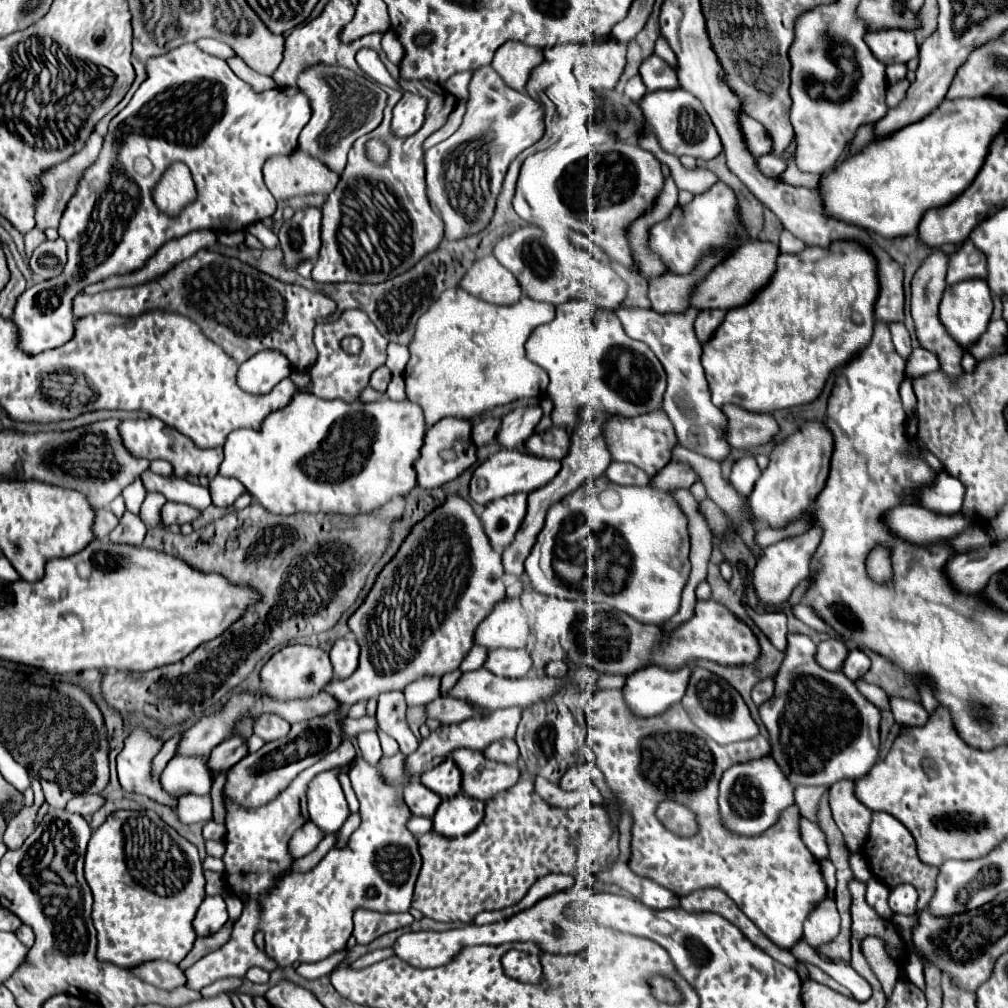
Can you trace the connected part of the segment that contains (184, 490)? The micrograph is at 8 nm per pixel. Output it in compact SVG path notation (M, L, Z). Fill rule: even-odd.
M144 471L142 481L148 492L160 492L166 495L168 501L180 501L184 505L196 507L198 511L204 511L212 503L206 487L188 482L185 478L175 475L164 477L152 471Z

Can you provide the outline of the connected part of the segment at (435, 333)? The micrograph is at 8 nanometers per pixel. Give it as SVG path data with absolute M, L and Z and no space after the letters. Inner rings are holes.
M460 287L444 291L444 295L440 295L440 299L436 299L418 319L414 339L408 345L410 359L404 369L406 397L424 409L426 425L432 427L444 417L474 419L474 415L484 415L486 411L508 405L512 401L544 395L548 387L548 373L526 359L524 343L538 325L550 323L554 319L554 313L554 305L538 303L526 297L514 305L498 307L462 291Z

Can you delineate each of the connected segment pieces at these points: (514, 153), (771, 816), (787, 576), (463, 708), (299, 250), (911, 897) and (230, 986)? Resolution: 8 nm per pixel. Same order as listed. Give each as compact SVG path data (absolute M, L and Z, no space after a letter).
M492 67L476 69L468 91L470 99L460 129L424 153L426 193L446 225L446 239L462 239L488 225L508 165L544 135L542 105L508 87Z
M768 755L726 769L720 779L718 803L724 825L730 831L738 831L742 835L760 835L772 827L772 823L776 823L786 807L794 803L794 785L784 777L778 763Z
M810 527L806 533L802 533L798 537L790 537L790 539L784 539L780 543L774 543L774 545L766 547L762 551L762 555L758 557L758 563L756 563L756 567L752 571L752 577L750 577L750 585L752 585L758 601L762 601L764 605L786 603L792 589L808 577L810 559L814 555L818 543L820 543L820 529Z
M450 697L434 699L432 703L428 703L426 709L428 709L428 717L438 719L440 723L460 723L472 717L480 717L480 713L474 707Z
M304 207L294 213L290 223L278 229L278 241L286 267L294 269L304 259L316 259L320 251L320 219L318 207Z
M898 885L890 893L890 909L900 915L914 915L916 901L918 901L918 895L912 885Z
M220 979L220 981L204 987L202 989L202 995L204 997L212 997L212 995L218 995L218 993L228 993L228 991L234 991L236 993L240 989L240 985L242 985L240 979Z

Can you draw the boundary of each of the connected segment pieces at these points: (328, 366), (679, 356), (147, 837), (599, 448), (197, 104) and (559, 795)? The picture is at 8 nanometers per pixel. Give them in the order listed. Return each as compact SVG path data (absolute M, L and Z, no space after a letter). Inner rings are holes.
M344 311L332 321L318 323L314 329L314 343L318 349L318 361L312 367L312 393L322 399L344 399L344 401L356 401L360 391L368 387L368 379L376 367L382 367L386 361L386 347L388 341L378 333L378 329L372 325L368 315L364 311ZM344 337L360 337L362 339L362 351L358 355L348 355L340 347L340 339Z
M690 308L682 315L660 315L652 309L618 309L616 315L624 325L624 331L628 337L636 341L644 341L654 355L660 359L666 375L668 385L664 391L664 405L662 409L670 417L676 435L680 437L680 445L688 447L690 451L696 451L700 455L706 455L714 461L722 461L730 445L726 443L726 417L724 413L712 405L710 401L710 389L704 377L704 369L700 365L702 345L696 339L694 333L694 321L701 310Z
M114 811L92 833L86 851L86 881L94 895L92 921L98 931L96 959L122 969L132 969L148 961L180 963L194 947L196 931L192 919L204 901L204 875L198 849L166 825L154 811Z
M602 413L598 415L592 423L584 423L584 421L578 421L576 423L576 429L578 429L578 435L574 437L572 441L572 447L570 447L570 453L562 459L562 471L546 485L546 487L540 487L536 491L530 493L528 497L528 511L526 511L526 517L514 537L514 541L510 543L510 547L504 549L502 553L502 565L504 565L504 571L508 575L522 575L524 571L524 561L526 557L530 555L530 549L536 541L536 535L540 533L540 529L544 527L544 517L546 517L546 511L552 503L558 503L560 499L564 499L568 493L576 491L576 487L580 487L580 483L584 483L584 479L588 477L600 477L604 475L606 467L612 463L610 459L610 451L604 443L604 435L602 435L602 425L608 421L610 413Z
M186 43L186 45L182 45L182 47L178 47L178 49L170 51L170 53L166 53L166 55L162 55L162 57L152 57L152 59L148 61L148 79L138 87L138 91L134 93L130 105L128 105L122 113L118 113L118 117L110 123L110 129L108 129L108 135L104 137L104 147L102 147L102 151L100 151L98 161L96 161L96 163L86 171L86 175L82 177L76 195L70 199L70 203L68 203L68 207L66 207L66 211L64 211L64 215L62 215L62 219L60 219L58 235L68 243L68 263L66 263L66 267L64 267L64 273L58 275L58 277L54 277L54 279L50 279L50 281L42 281L42 283L36 283L36 285L28 287L28 289L20 295L20 299L18 299L18 303L16 303L16 309L14 309L14 317L12 317L12 319L14 319L14 323L16 323L18 329L20 329L20 349L22 349L24 353L36 355L36 353L42 353L42 351L46 351L46 349L56 349L56 347L68 343L68 339L72 339L72 335L74 335L74 323L76 323L76 317L72 315L72 299L74 299L78 293L82 293L86 285L104 281L104 279L108 279L108 277L112 277L112 275L124 275L124 273L132 273L132 271L136 271L136 269L140 269L164 243L168 243L168 239L178 239L180 235L188 235L188 233L200 231L200 229L240 231L240 229L246 229L248 225L252 225L252 223L256 223L256 221L264 221L266 217L272 217L272 215L274 215L274 209L276 209L276 201L272 199L272 195L268 193L268 189L266 189L266 185L264 185L262 165L264 165L264 161L266 161L268 157L272 157L272 155L288 155L288 153L292 153L294 147L298 145L298 135L300 135L300 131L306 127L308 119L310 119L310 103L308 103L308 97L306 97L298 87L284 87L284 89L282 89L282 87L276 87L276 89L270 89L270 91L264 91L264 93L254 93L248 83L244 83L242 79L238 79L238 77L232 73L232 69L228 67L228 63L226 63L224 59L200 51L200 49L196 47L196 43ZM138 157L148 157L148 161L152 163L152 171L150 171L148 175L142 175L142 173L136 171L136 159L138 159ZM176 161L184 163L184 165L190 169L190 173L192 173L192 177L194 177L194 185L196 185L196 193L198 193L198 195L196 195L196 201L190 203L190 205L186 205L176 217L168 217L168 215L164 215L164 213L156 207L156 203L152 201L152 195L150 195L150 193L152 193L152 189L156 187L156 183L160 181L160 177L164 175L164 171L166 171L172 163L176 163Z
M536 777L536 793L544 801L552 803L554 807L566 807L566 809L570 809L570 807L574 807L574 805L578 805L582 801L582 795L578 791L574 791L574 793L564 791L558 785L546 781L544 777Z

